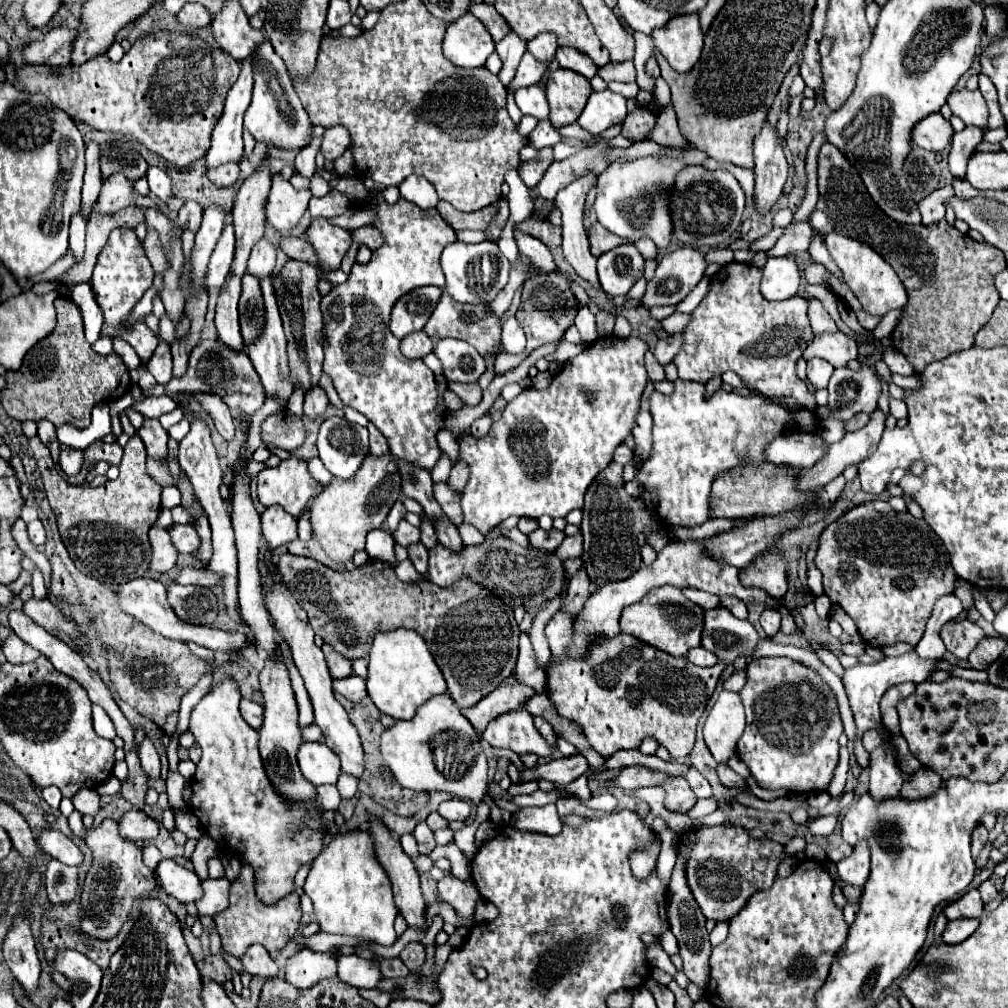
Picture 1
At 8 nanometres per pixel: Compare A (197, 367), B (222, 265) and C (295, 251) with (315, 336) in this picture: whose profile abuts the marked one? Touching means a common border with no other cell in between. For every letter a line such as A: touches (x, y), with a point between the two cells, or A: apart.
A: apart
B: apart
C: touches (303, 260)

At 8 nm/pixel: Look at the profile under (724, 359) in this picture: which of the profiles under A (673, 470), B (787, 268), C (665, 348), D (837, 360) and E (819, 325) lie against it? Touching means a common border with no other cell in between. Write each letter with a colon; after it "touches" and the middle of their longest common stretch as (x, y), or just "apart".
A: touches (691, 380)
B: touches (768, 298)
C: touches (681, 346)
D: touches (807, 347)
E: touches (809, 318)

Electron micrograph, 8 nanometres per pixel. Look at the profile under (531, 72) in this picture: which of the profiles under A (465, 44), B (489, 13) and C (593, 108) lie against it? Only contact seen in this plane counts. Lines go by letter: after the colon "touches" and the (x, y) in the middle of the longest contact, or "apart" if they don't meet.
A: apart
B: apart
C: apart

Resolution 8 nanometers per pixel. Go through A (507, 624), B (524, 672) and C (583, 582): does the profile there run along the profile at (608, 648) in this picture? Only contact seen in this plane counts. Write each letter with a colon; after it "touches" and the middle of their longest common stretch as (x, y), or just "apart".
A: apart
B: touches (547, 682)
C: touches (567, 613)

